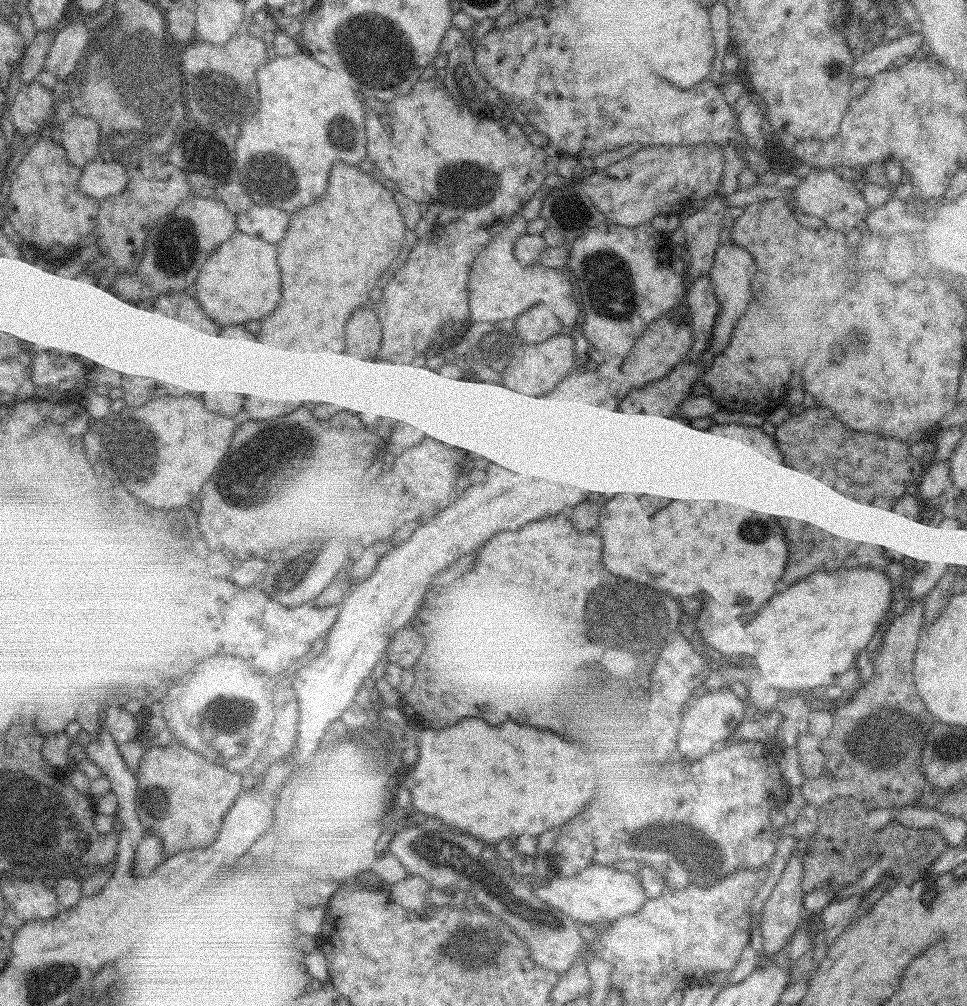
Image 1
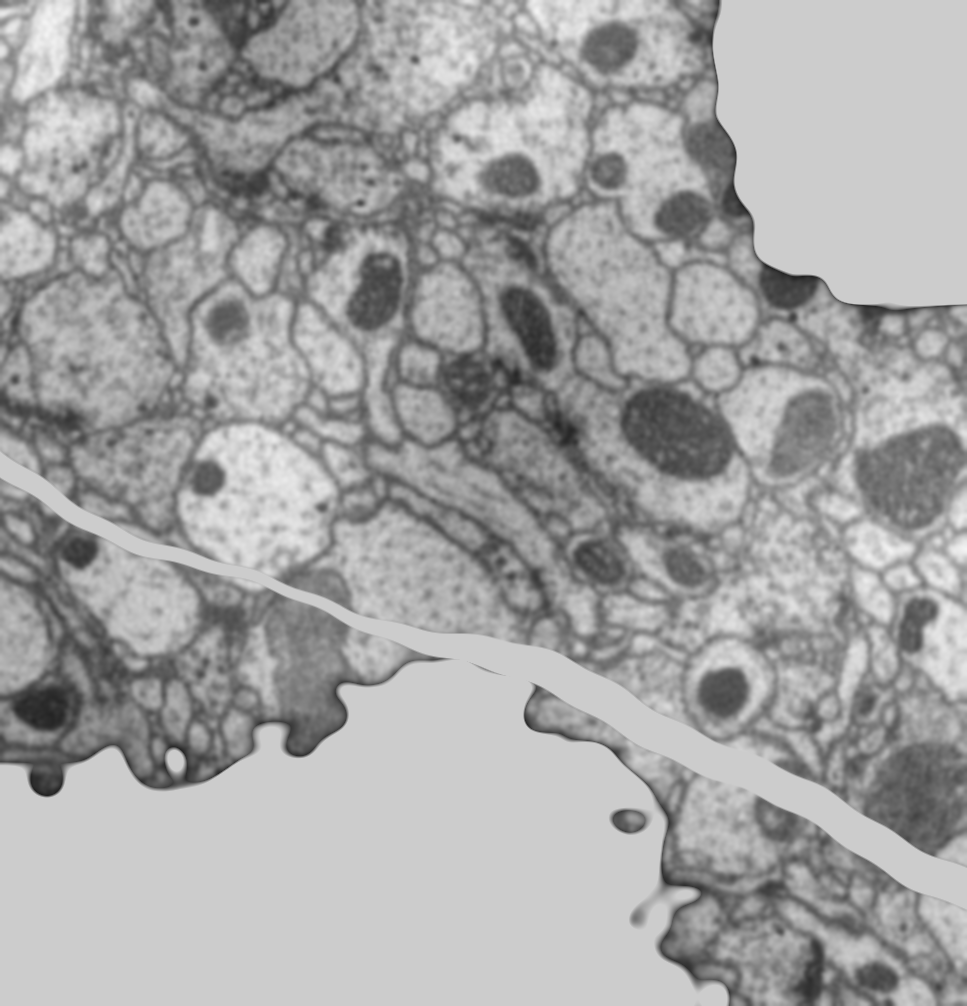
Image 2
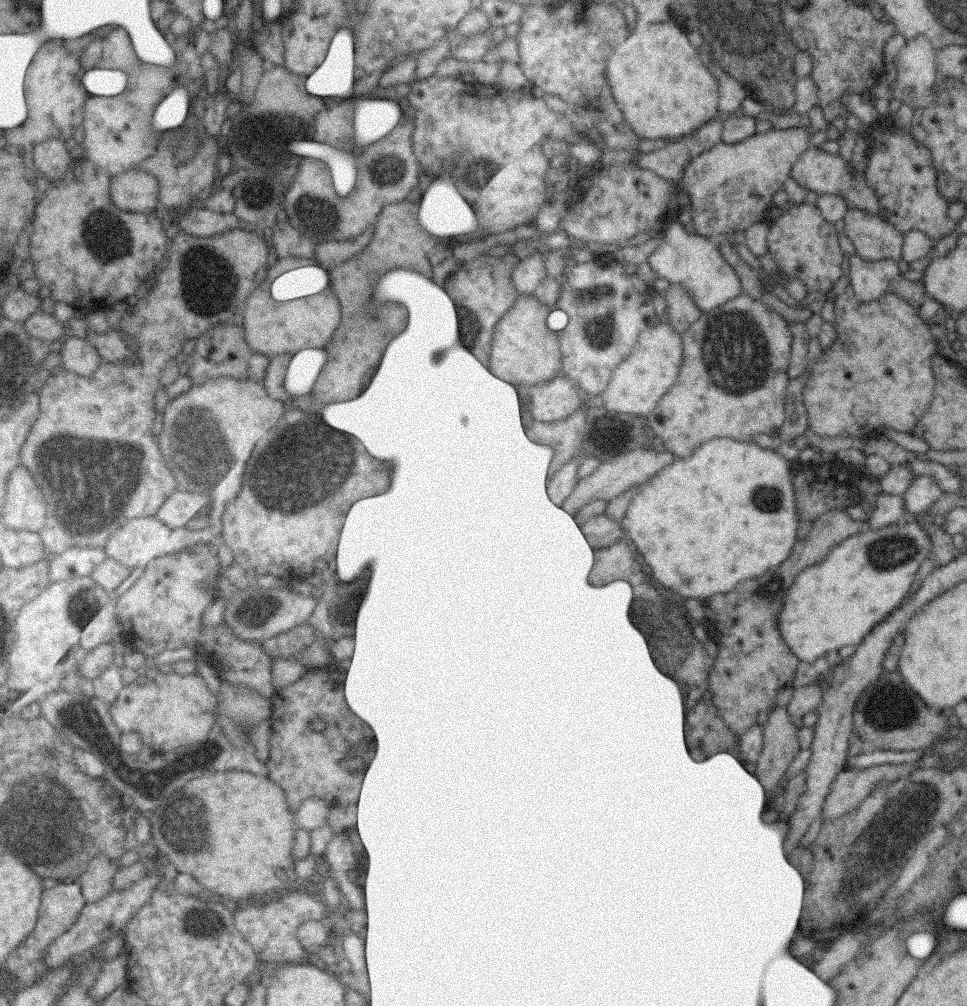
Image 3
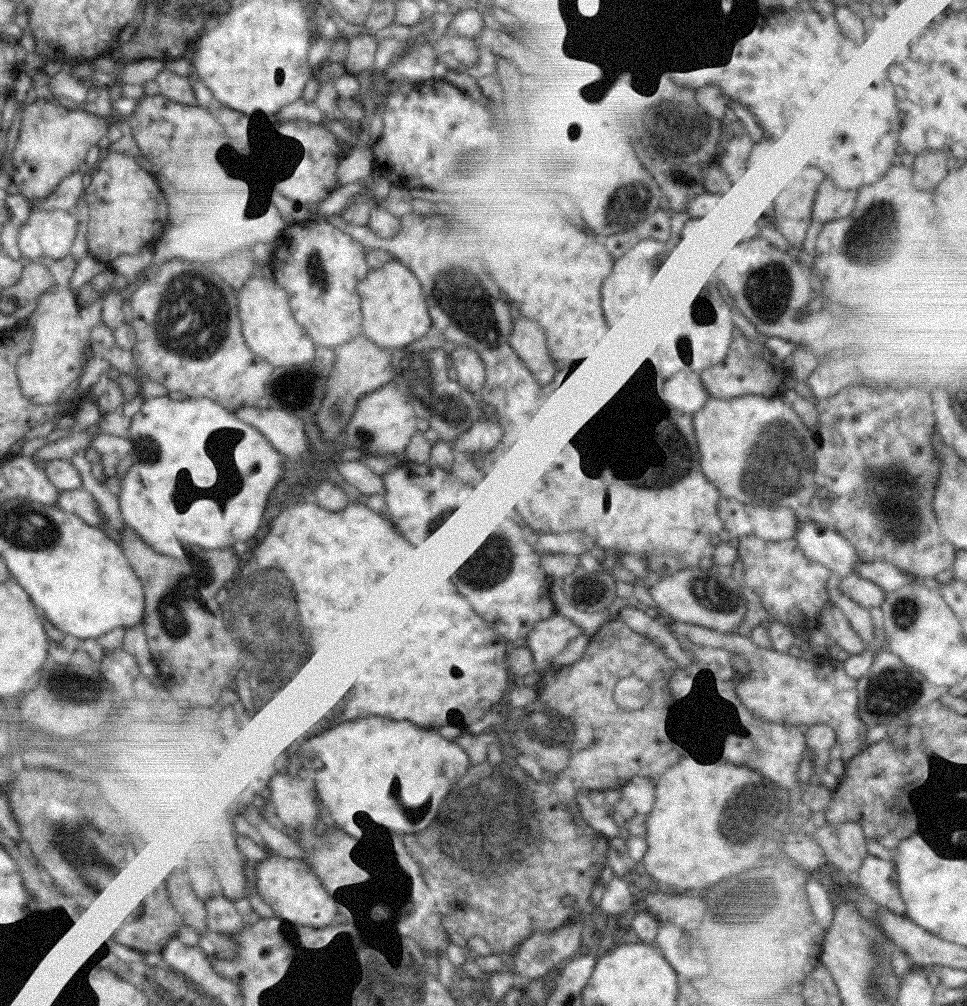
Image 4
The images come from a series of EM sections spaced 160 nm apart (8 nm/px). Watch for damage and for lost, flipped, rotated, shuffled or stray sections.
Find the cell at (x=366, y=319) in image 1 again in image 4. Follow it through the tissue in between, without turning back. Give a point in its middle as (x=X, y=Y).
(x=527, y=336)

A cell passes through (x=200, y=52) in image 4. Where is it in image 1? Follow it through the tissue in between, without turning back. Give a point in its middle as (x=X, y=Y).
(x=672, y=32)

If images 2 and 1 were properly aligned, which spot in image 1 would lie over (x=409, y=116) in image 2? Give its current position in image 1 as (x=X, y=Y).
(x=582, y=131)

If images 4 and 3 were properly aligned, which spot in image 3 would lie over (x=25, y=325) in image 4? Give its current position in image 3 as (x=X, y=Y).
(x=925, y=335)

